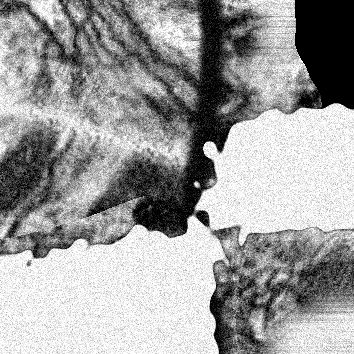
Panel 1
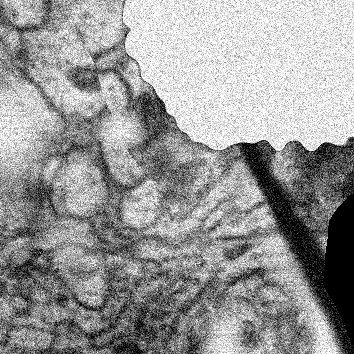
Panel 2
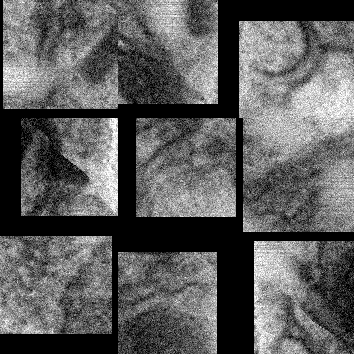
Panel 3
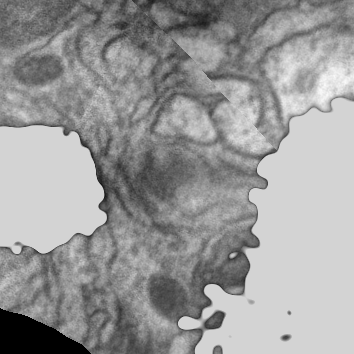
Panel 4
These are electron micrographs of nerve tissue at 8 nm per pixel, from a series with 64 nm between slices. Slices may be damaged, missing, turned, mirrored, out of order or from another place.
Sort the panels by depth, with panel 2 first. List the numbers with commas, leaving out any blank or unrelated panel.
2, 4, 3, 1

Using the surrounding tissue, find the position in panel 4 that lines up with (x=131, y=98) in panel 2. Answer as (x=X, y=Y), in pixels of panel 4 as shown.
(x=253, y=158)

